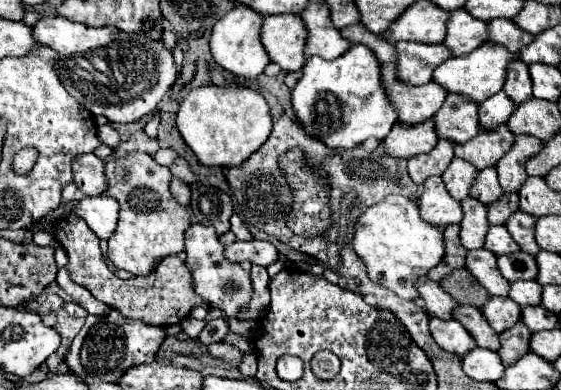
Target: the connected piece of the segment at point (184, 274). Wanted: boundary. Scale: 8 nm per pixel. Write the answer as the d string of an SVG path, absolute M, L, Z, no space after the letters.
M69 213L51 225L55 231L55 239L59 243L63 243L63 249L67 251L67 257L69 257L67 267L71 271L73 281L77 281L79 285L89 289L95 299L121 311L125 317L143 321L147 325L167 327L167 325L181 323L185 317L189 317L193 307L197 307L197 305L207 307L207 303L199 295L195 295L193 277L185 263L185 257L187 257L185 253L163 259L163 263L159 263L159 267L155 271L151 271L151 275L147 275L147 277L133 277L129 281L123 281L107 269L105 261L101 259L99 237L87 227L85 221L81 221L79 217Z

